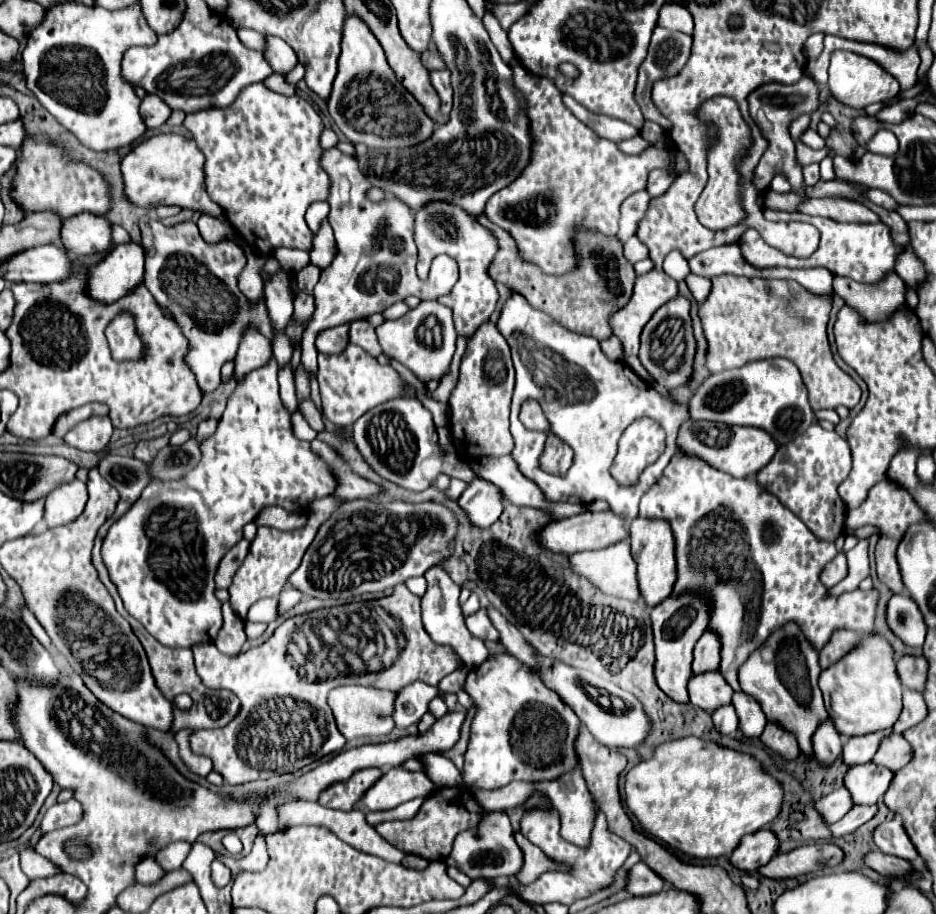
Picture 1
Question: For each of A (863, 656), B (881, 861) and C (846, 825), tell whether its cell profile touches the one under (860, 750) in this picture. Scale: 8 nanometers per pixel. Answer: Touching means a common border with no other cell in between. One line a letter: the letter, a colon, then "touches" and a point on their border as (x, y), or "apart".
A: touches (868, 733)
B: apart
C: apart

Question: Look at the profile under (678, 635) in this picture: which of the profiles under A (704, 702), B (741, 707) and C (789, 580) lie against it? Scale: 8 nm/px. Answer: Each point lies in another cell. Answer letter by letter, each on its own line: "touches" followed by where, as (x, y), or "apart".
A: touches (687, 688)
B: apart
C: touches (700, 598)

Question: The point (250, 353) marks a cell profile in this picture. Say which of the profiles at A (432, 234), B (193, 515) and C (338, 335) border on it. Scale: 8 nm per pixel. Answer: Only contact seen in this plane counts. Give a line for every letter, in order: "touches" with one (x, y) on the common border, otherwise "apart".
A: apart
B: touches (254, 369)
C: apart

